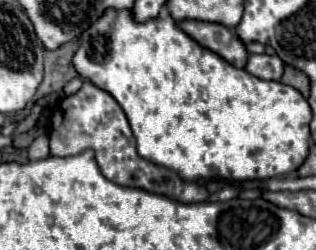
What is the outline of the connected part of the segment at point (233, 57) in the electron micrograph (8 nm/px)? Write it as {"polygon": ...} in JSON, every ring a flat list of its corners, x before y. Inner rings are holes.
{"polygon":[[179,21,177,25,201,47,217,53,235,67,245,67,249,53,233,29,207,21]]}

